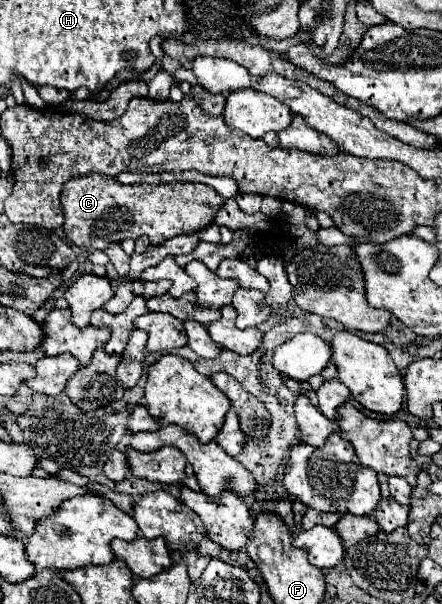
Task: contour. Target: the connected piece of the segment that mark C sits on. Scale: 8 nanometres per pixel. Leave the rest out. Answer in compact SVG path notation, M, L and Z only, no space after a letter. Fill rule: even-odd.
M87 175L75 177L65 183L61 191L63 205L63 231L67 239L91 253L95 249L105 251L111 243L123 239L139 239L147 235L151 245L181 235L197 233L213 223L217 209L223 205L223 197L215 189L201 183L169 183L169 185L121 185L115 177Z

